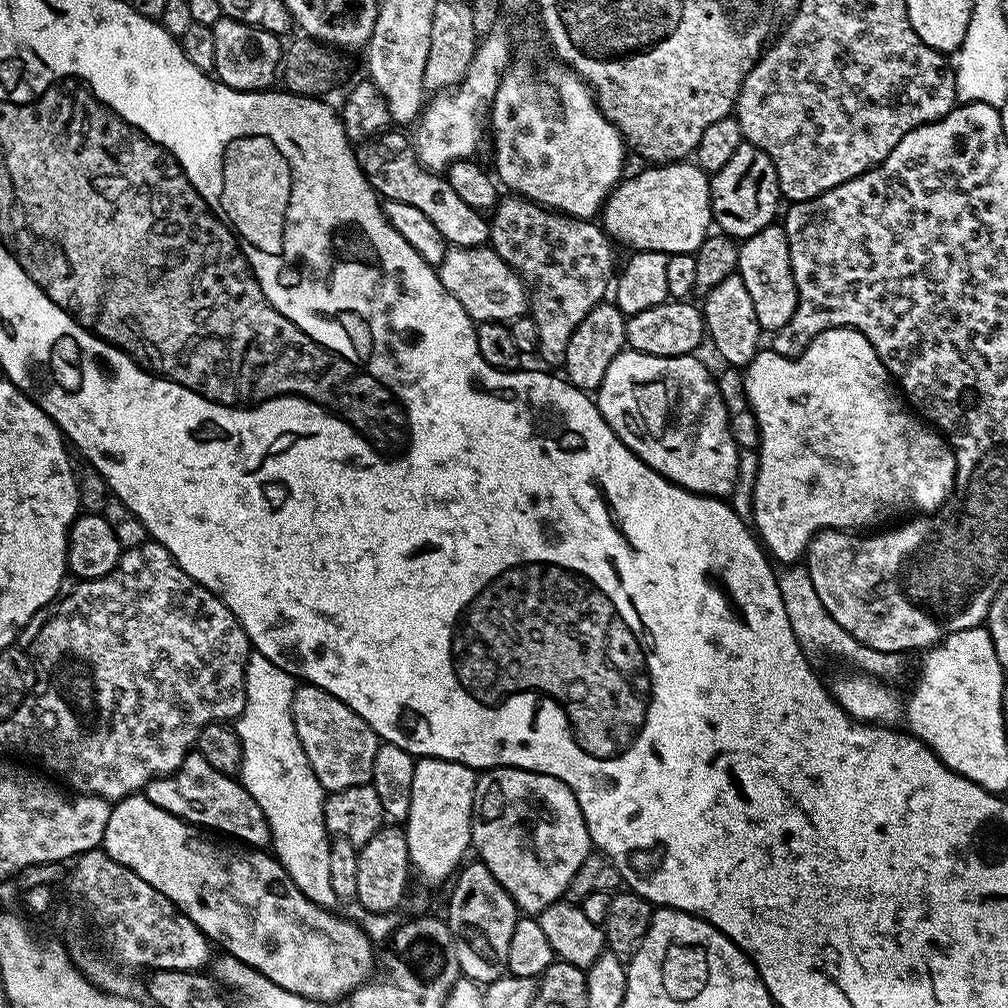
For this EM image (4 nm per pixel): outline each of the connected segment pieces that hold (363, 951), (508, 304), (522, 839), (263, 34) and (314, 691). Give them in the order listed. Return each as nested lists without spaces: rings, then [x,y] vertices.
[[[142,794],[123,796],[112,804],[102,851],[114,858],[114,862],[134,870],[142,882],[154,886],[154,890],[165,896],[179,912],[186,914],[186,918],[190,918],[190,922],[194,922],[213,945],[221,944],[227,955],[258,970],[269,985],[303,996],[305,1001],[347,997],[354,989],[368,983],[373,975],[372,967],[375,964],[377,967],[378,956],[372,953],[371,938],[358,925],[335,916],[335,911],[306,898],[275,855],[251,846],[225,842],[154,806],[154,802]]]
[[[491,246],[483,248],[449,247],[438,267],[440,281],[458,302],[462,302],[462,310],[470,314],[477,322],[482,320],[498,320],[511,322],[518,316],[525,315],[530,308],[530,293],[524,281]]]
[[[503,766],[490,768],[479,773],[474,802],[472,803],[471,847],[474,852],[476,848],[477,854],[480,855],[477,856],[479,863],[485,864],[490,870],[490,874],[494,874],[494,878],[498,878],[498,882],[506,890],[506,894],[510,894],[510,898],[515,902],[517,909],[524,914],[538,914],[542,910],[546,910],[546,906],[557,903],[563,897],[560,895],[566,890],[569,891],[574,878],[574,870],[578,870],[578,866],[582,866],[582,858],[586,858],[588,853],[593,851],[592,839],[588,833],[586,822],[582,818],[582,810],[578,806],[574,794],[561,780],[541,772],[528,772],[525,768],[505,768]]]
[[[225,18],[217,21],[212,29],[215,79],[239,92],[268,90],[277,83],[282,53],[282,40],[279,35],[244,24],[241,20]]]
[[[304,682],[292,695],[292,717],[298,742],[302,742],[302,750],[306,750],[306,758],[325,793],[371,784],[374,754],[382,741],[361,716],[350,710],[350,706],[334,698],[334,694]]]

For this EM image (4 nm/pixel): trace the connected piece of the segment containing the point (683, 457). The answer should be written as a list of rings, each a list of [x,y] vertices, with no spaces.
[[[631,350],[622,351],[618,354],[618,358],[614,358],[614,362],[610,362],[610,366],[606,370],[606,378],[602,378],[599,388],[597,388],[594,393],[594,399],[598,410],[602,414],[602,418],[610,426],[610,430],[614,430],[616,437],[618,437],[638,459],[646,462],[646,466],[650,466],[658,474],[662,474],[671,484],[682,486],[688,492],[697,492],[700,496],[728,498],[733,495],[737,485],[736,479],[740,473],[738,470],[738,462],[740,461],[741,449],[736,447],[734,438],[730,434],[726,406],[722,402],[720,391],[716,389],[713,373],[708,373],[707,366],[704,365],[702,361],[696,359],[697,357],[695,355],[655,356],[654,354],[642,354],[641,352],[633,352]]]

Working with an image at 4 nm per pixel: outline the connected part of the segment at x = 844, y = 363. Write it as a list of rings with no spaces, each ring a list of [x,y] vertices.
[[[831,328],[806,346],[806,350],[799,356],[783,356],[771,350],[761,350],[748,367],[743,369],[744,389],[746,398],[756,415],[756,421],[760,427],[760,447],[758,455],[760,465],[756,481],[752,483],[752,506],[750,520],[754,525],[755,535],[761,545],[766,549],[767,555],[773,561],[781,560],[781,565],[792,566],[796,560],[805,555],[809,542],[816,537],[817,532],[829,530],[866,530],[869,524],[884,526],[891,516],[904,512],[907,508],[916,507],[920,514],[931,514],[944,507],[948,503],[953,488],[956,486],[956,454],[952,451],[952,445],[931,423],[925,422],[909,405],[905,397],[897,391],[898,385],[892,378],[892,373],[886,370],[880,356],[874,350],[871,340],[865,338],[856,328]]]

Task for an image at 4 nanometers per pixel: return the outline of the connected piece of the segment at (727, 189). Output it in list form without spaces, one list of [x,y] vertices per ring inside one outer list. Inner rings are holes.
[[[741,141],[733,157],[722,170],[713,173],[709,179],[711,186],[711,208],[715,225],[721,233],[735,240],[745,240],[762,229],[769,227],[775,220],[778,204],[782,202],[777,171],[773,160],[760,147],[748,141]]]

